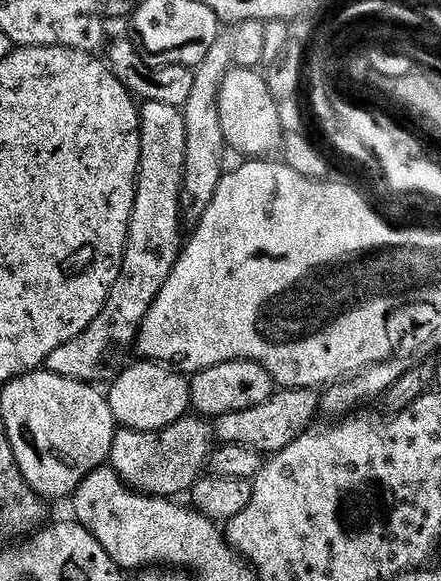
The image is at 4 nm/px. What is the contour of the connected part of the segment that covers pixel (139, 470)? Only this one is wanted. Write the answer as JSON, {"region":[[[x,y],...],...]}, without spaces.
{"region":[[[186,417],[158,431],[134,431],[121,429],[114,434],[113,444],[107,456],[117,476],[134,491],[158,497],[169,497],[180,487],[192,488],[198,478],[199,461],[210,452],[211,431],[201,417]]]}

